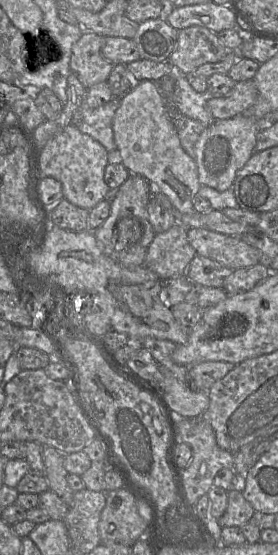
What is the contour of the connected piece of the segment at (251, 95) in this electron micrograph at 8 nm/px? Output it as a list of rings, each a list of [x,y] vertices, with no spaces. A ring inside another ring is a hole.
[[[253,79],[236,82],[233,88],[220,97],[210,97],[206,109],[214,120],[225,120],[242,114],[258,100],[258,90]]]

